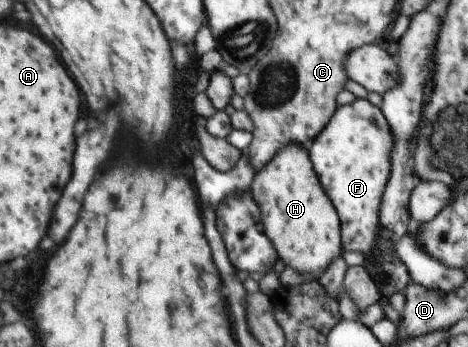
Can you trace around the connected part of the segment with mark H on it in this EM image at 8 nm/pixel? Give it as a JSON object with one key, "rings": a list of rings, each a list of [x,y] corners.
{"rings":[[[290,143],[263,170],[257,171],[251,189],[263,211],[263,222],[268,236],[278,249],[279,260],[300,273],[318,274],[327,270],[344,252],[343,227],[339,221],[337,209],[334,203],[331,203],[329,195],[319,181],[309,157],[308,146]]]}

